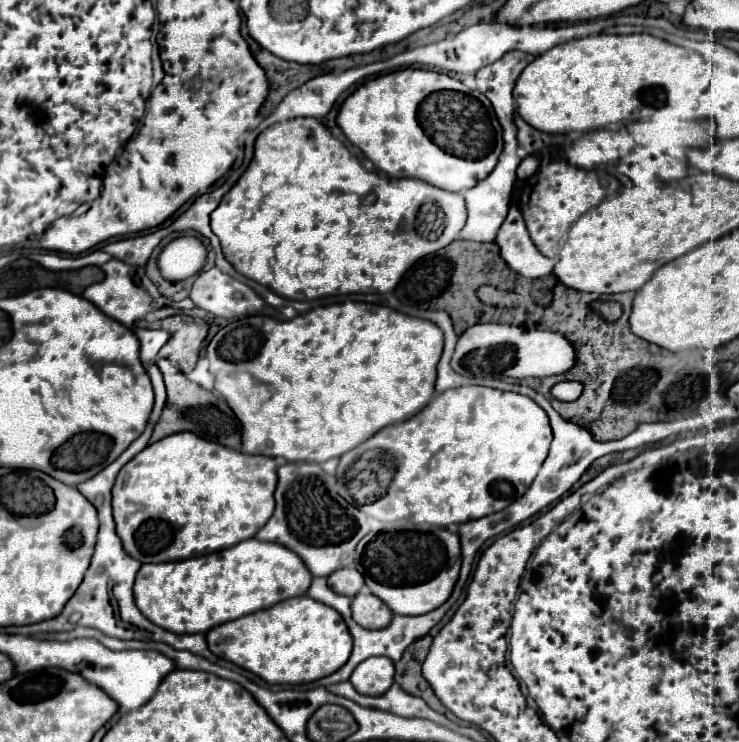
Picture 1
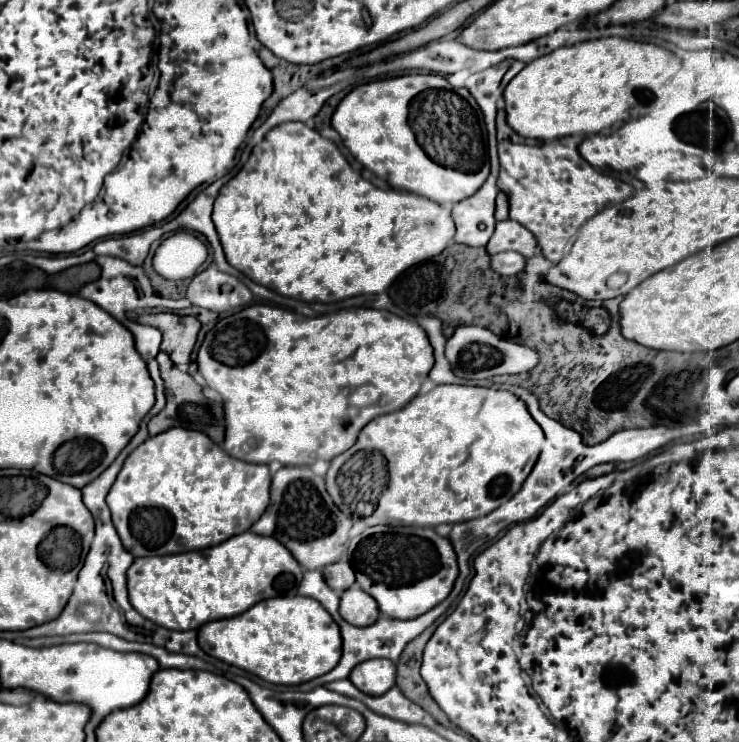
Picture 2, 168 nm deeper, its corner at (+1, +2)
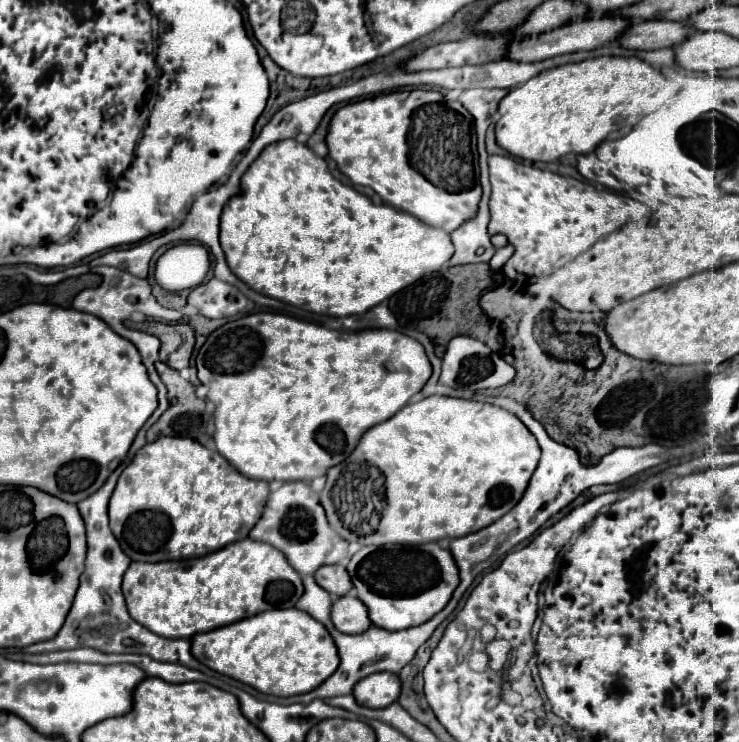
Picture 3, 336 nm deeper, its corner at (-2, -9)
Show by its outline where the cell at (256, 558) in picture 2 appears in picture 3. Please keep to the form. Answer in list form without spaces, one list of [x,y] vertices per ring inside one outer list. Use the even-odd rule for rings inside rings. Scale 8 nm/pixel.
[[[250,538],[238,540],[200,558],[170,562],[132,562],[122,578],[122,594],[126,598],[130,616],[150,632],[164,638],[192,638],[194,634],[232,624],[240,618],[254,616],[268,608],[292,608],[300,600],[302,592],[304,586],[300,574],[288,564],[284,554],[264,542],[254,542]]]

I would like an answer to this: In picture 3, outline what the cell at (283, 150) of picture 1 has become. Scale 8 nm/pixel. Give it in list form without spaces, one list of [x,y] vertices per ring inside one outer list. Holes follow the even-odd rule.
[[[296,140],[270,144],[244,172],[240,194],[224,206],[220,244],[232,272],[252,290],[326,316],[364,314],[424,274],[440,270],[454,254],[448,232],[424,226],[416,218],[410,218],[410,214],[388,204],[374,206],[369,197],[352,185],[332,178],[326,160]]]

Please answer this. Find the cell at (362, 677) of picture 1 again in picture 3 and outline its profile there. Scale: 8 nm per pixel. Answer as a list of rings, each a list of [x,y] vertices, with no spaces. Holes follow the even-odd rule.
[[[376,672],[354,686],[354,698],[366,708],[386,708],[400,696],[400,680],[392,672]]]

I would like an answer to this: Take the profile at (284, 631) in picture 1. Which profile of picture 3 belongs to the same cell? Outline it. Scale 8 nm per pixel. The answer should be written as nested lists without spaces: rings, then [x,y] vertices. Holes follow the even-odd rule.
[[[298,608],[266,610],[236,624],[196,634],[192,636],[192,656],[220,674],[280,698],[314,690],[338,668],[338,652],[330,634]]]

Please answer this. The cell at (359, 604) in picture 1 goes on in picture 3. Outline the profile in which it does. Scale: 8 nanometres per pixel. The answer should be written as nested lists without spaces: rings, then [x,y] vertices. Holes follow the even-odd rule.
[[[348,594],[334,600],[330,620],[334,628],[342,634],[360,634],[372,626],[372,622],[368,620],[368,610],[364,610],[364,604]]]

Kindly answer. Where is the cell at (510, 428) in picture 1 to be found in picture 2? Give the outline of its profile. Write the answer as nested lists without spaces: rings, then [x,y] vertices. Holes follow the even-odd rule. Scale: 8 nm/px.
[[[429,375],[427,383],[423,384],[420,390],[420,394],[429,391],[427,395],[417,395],[407,405],[407,409],[373,419],[369,425],[365,425],[365,429],[361,429],[357,443],[331,461],[331,467],[329,467],[327,477],[325,477],[329,495],[333,497],[335,505],[341,511],[345,511],[353,521],[363,519],[367,525],[421,525],[421,527],[435,527],[439,523],[453,525],[453,523],[471,521],[471,519],[477,519],[477,517],[483,517],[483,515],[495,511],[505,501],[509,501],[521,489],[521,485],[529,477],[533,465],[537,463],[537,457],[539,457],[541,445],[543,445],[543,429],[531,417],[527,405],[517,395],[513,395],[509,391],[499,391],[493,387],[471,387],[471,385],[439,385],[439,387],[435,387],[437,385],[429,379]]]

